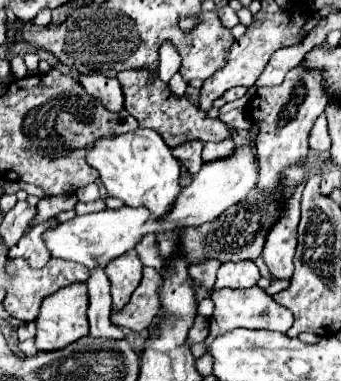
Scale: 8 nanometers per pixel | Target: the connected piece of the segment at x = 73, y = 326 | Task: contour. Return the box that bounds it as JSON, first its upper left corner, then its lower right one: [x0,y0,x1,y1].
[36,282,88,350]

